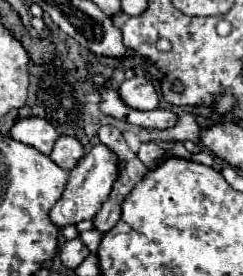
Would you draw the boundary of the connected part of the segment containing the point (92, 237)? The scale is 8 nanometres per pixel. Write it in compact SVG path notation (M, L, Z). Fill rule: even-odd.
M90 230L90 232L80 234L80 238L82 238L82 242L90 248L90 252L96 254L96 248L98 248L98 244L100 244L100 240L102 240L102 234L100 234L98 230Z

